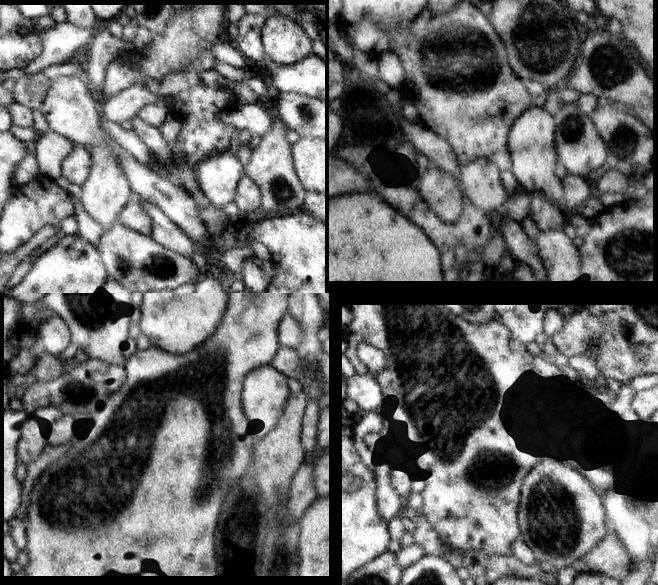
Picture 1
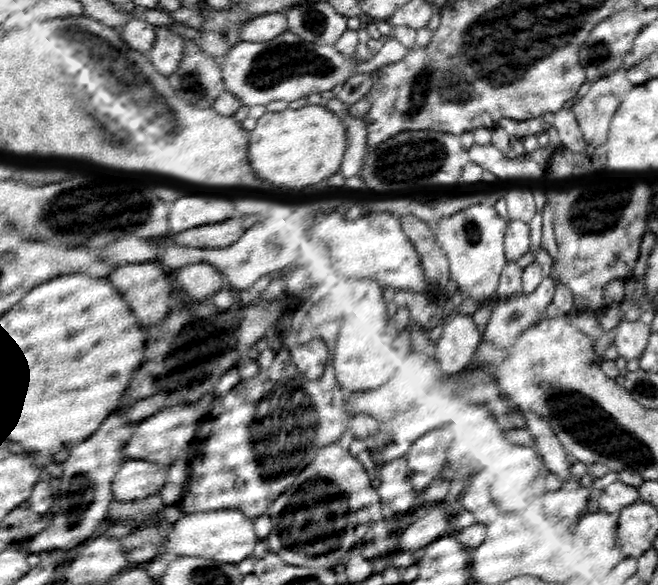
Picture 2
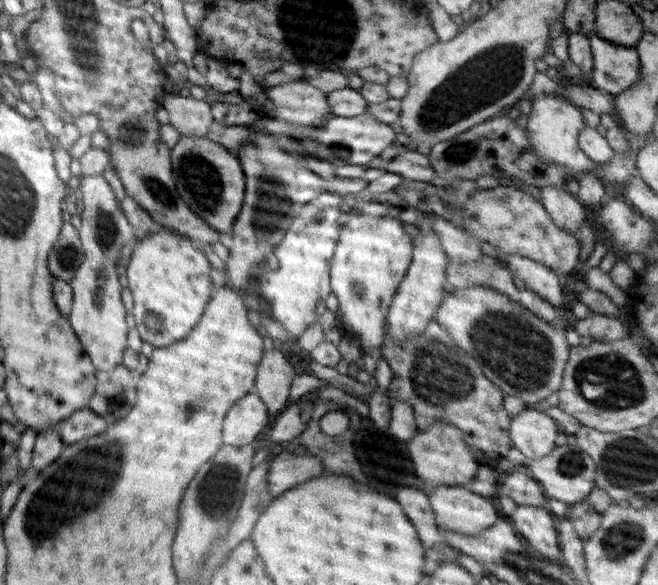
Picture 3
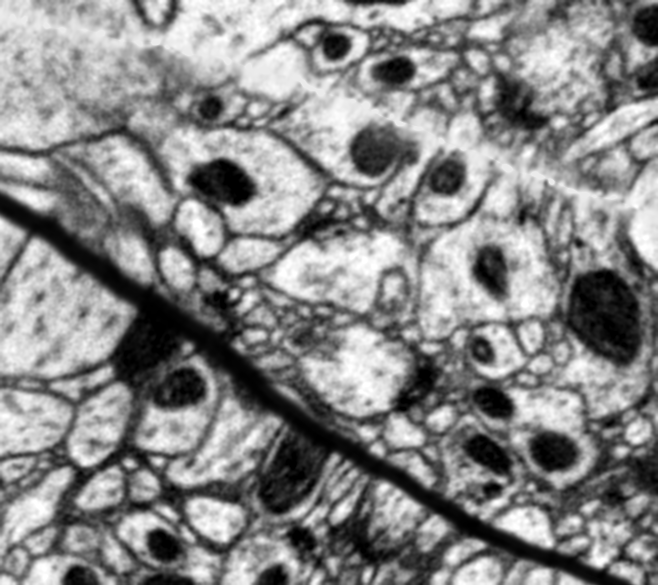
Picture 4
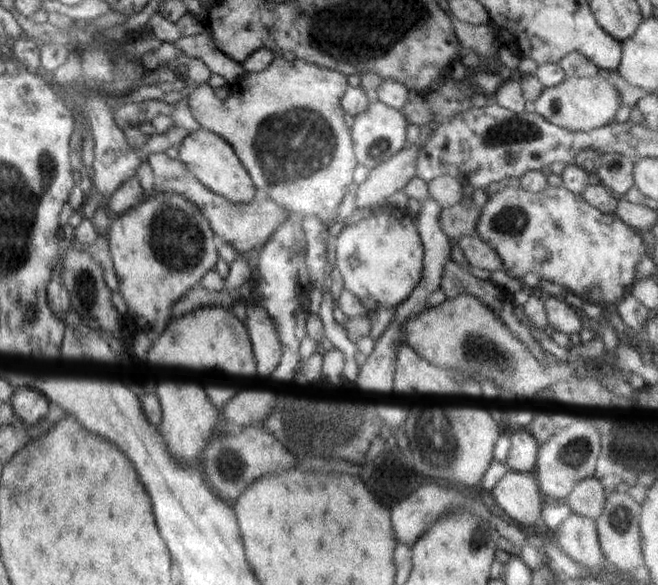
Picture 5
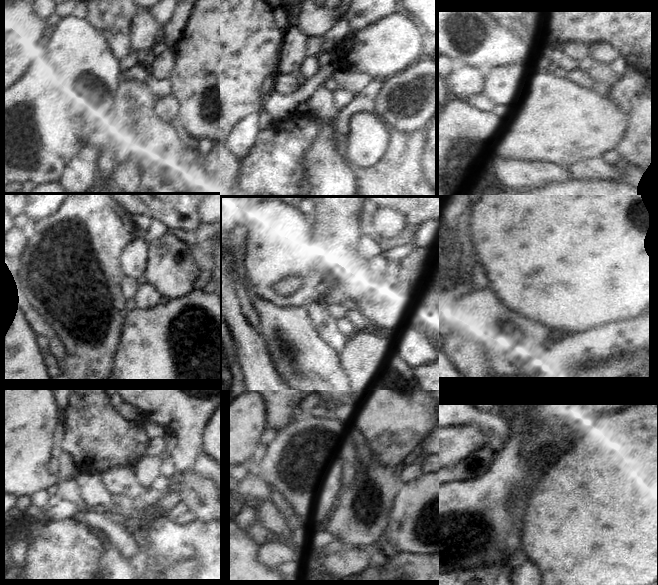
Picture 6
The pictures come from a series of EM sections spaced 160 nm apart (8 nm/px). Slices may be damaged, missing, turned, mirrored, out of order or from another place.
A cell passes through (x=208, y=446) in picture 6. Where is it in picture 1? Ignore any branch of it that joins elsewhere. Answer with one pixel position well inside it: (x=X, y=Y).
(x=561, y=516)

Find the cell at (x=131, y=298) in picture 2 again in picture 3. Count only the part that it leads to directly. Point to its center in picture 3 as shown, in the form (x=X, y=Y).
(x=288, y=470)

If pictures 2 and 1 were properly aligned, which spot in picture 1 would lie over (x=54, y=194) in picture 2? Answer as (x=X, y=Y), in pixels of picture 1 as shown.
(x=221, y=557)

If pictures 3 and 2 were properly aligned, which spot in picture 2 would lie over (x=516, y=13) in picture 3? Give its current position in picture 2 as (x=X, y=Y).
(x=630, y=414)

